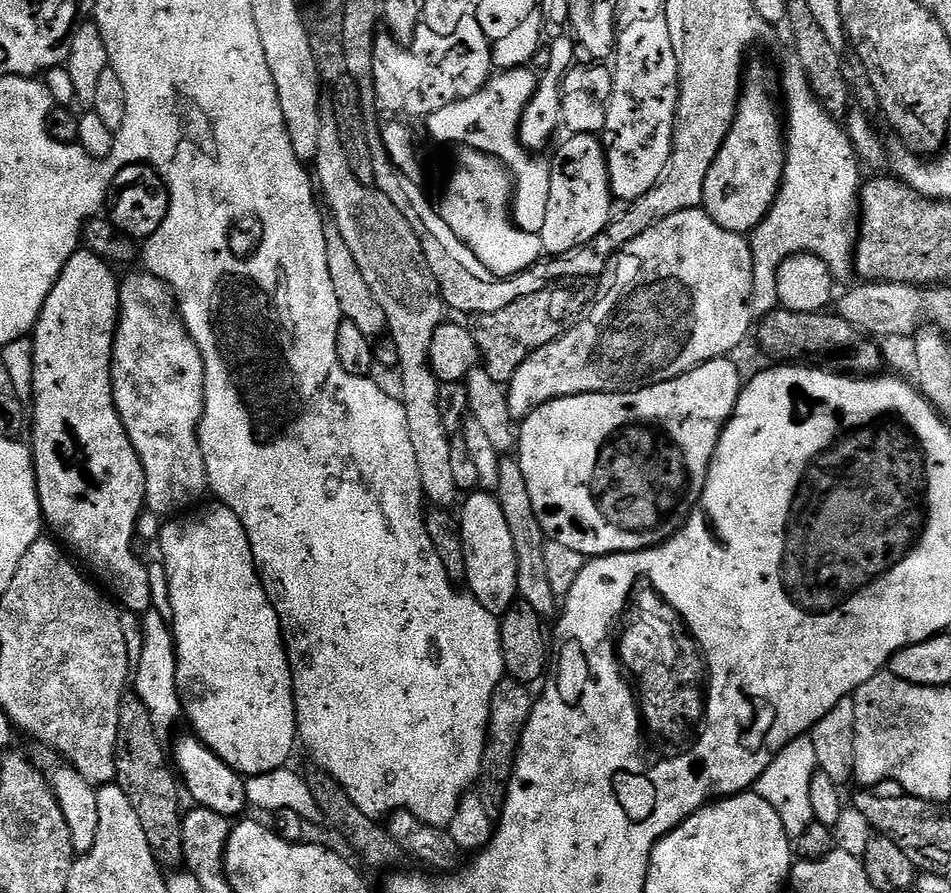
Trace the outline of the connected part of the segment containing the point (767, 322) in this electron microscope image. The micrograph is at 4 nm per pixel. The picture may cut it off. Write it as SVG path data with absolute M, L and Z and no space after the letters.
M777 307L776 311L759 321L754 340L772 362L815 362L828 370L841 374L867 378L879 373L884 356L873 337L859 332L853 324L846 322L831 311L791 312L789 308Z

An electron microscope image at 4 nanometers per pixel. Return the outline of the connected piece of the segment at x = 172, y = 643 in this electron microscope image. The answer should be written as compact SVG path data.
M149 610L143 613L142 623L144 626L144 645L142 646L142 658L134 666L134 688L136 684L135 699L141 700L150 710L150 718L154 722L157 732L167 734L176 724L176 719L181 719L182 705L180 702L180 691L178 690L178 670L176 669L176 641L167 619L162 614Z

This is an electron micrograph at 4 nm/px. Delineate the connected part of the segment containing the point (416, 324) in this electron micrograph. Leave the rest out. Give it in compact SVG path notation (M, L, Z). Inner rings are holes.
M321 146L314 167L314 180L323 203L326 208L328 203L332 211L329 212L331 219L335 220L346 246L350 246L350 254L354 254L354 262L358 262L358 270L362 270L370 294L374 294L378 306L386 310L387 331L398 346L399 395L406 410L414 458L418 458L422 490L427 501L437 509L451 509L458 497L454 470L450 467L453 437L446 426L442 426L442 410L438 410L442 385L432 373L430 363L432 339L445 319L446 305L430 270L430 262L426 262L422 242L418 242L418 234L414 234L410 222L402 218L398 206L375 186L361 182L354 170L350 170L348 152L342 146Z

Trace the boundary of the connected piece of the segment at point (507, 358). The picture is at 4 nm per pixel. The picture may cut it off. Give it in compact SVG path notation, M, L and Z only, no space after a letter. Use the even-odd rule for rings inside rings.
M549 286L529 296L520 296L510 306L500 308L497 313L481 315L475 321L474 335L480 347L482 367L494 382L507 385L530 353L537 352L576 327L581 319L580 296L564 287L568 286Z

